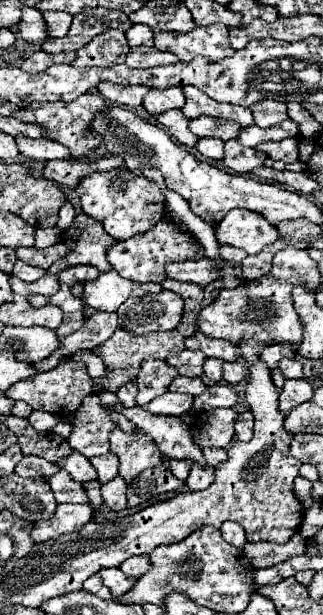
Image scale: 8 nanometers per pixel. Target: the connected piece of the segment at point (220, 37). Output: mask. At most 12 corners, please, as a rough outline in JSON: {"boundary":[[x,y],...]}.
{"boundary":[[220,23],[188,33],[154,33],[158,51],[186,63],[230,57],[228,27]]}

